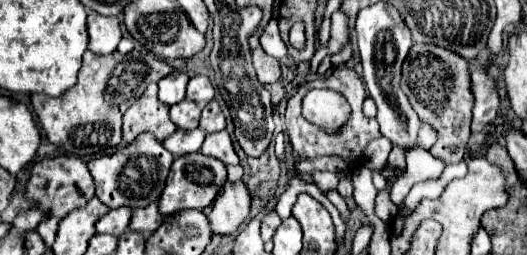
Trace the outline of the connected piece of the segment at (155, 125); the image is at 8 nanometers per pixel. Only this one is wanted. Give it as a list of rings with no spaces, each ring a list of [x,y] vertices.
[[[151,83],[147,91],[127,109],[123,119],[123,141],[131,143],[139,133],[149,131],[159,141],[175,133],[175,123],[169,119],[169,105],[157,97],[157,85]]]

